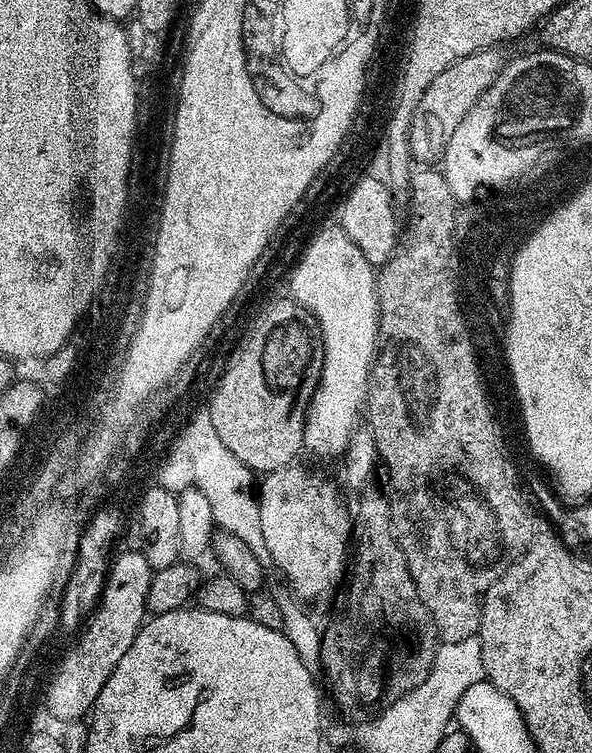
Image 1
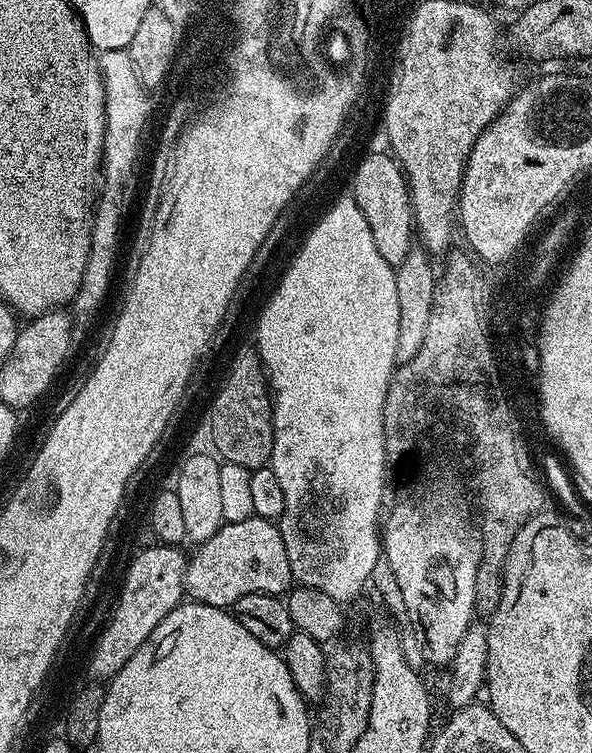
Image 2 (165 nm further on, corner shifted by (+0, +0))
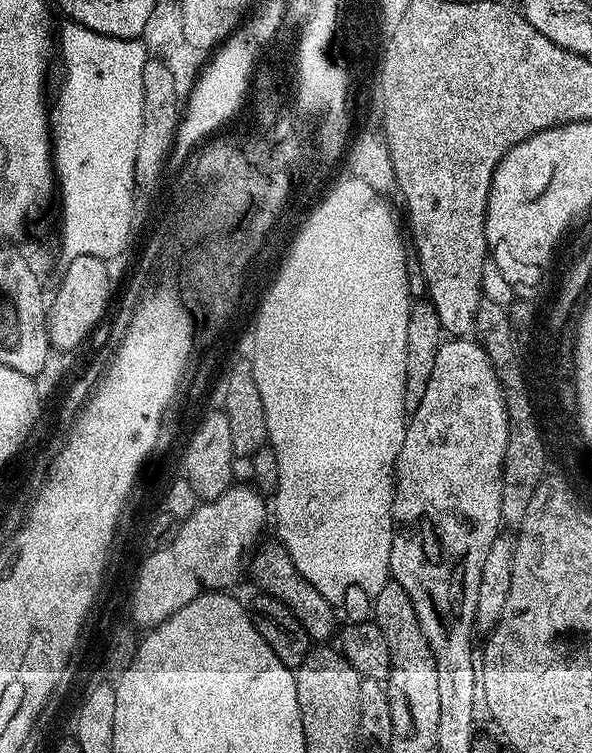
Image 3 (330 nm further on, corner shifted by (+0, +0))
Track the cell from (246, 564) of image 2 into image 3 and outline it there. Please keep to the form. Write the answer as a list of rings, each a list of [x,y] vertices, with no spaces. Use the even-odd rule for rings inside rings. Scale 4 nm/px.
[[[273,542],[269,548],[263,548],[261,547],[250,560],[250,572],[252,568],[252,576],[256,579],[257,586],[260,587],[257,589],[261,593],[282,601],[292,611],[294,618],[302,622],[302,626],[308,632],[309,641],[328,642],[332,635],[333,639],[338,632],[338,627],[336,628],[338,612],[334,605],[326,602],[326,598],[322,598],[322,594],[318,594],[318,590],[314,590],[314,586],[310,586],[310,582],[306,582],[302,574],[298,574],[298,566],[294,566],[290,554],[284,547]]]

